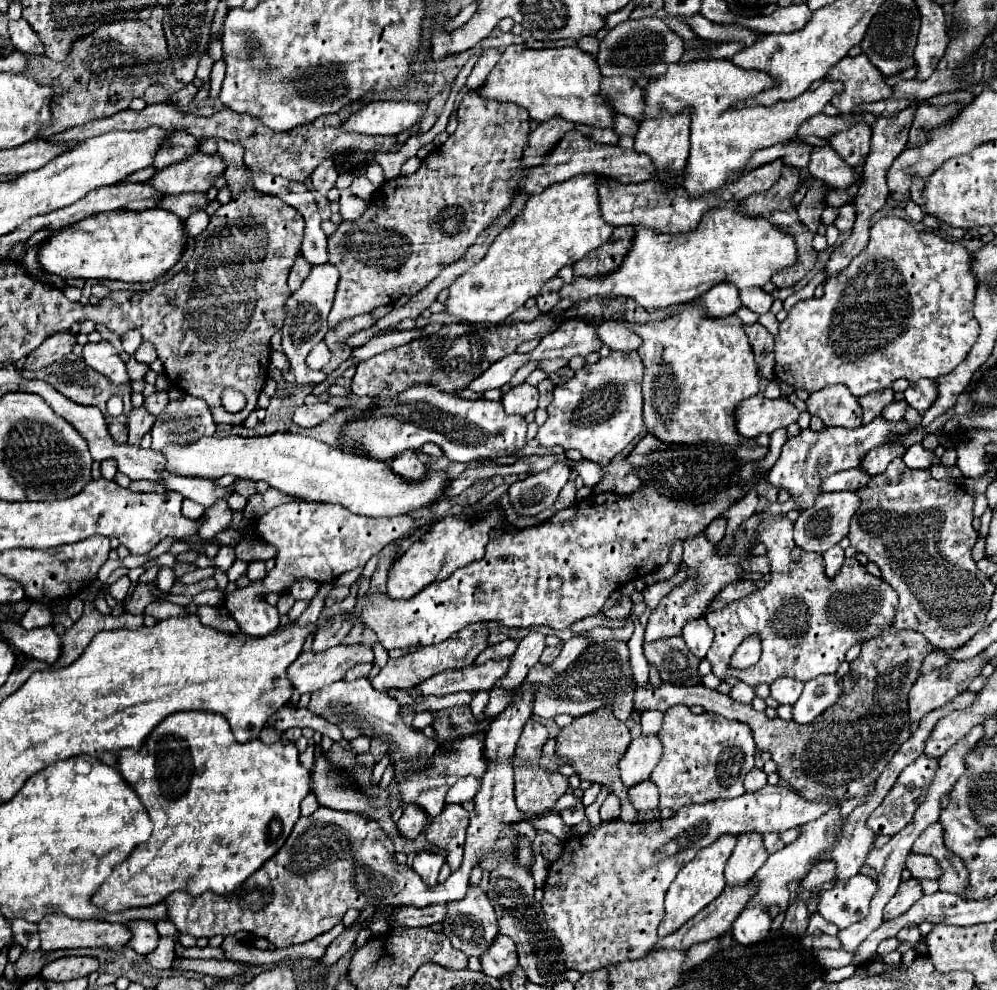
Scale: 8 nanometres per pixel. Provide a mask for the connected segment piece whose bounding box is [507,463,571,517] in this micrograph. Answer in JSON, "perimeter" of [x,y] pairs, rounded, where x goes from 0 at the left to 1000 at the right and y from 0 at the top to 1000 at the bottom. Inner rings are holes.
{"perimeter":[[[557,468],[543,478],[535,478],[525,486],[517,486],[515,490],[511,490],[509,500],[515,516],[523,522],[537,522],[539,518],[551,514],[569,488],[571,478],[573,476],[569,470]]]}

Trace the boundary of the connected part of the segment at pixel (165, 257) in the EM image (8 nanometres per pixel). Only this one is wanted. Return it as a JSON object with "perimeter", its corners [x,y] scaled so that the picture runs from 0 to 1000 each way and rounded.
{"perimeter":[[[161,209],[147,213],[109,213],[87,223],[79,223],[67,231],[53,235],[37,254],[37,266],[45,276],[63,282],[117,282],[117,284],[151,284],[170,274],[184,256],[186,247],[184,223]]]}

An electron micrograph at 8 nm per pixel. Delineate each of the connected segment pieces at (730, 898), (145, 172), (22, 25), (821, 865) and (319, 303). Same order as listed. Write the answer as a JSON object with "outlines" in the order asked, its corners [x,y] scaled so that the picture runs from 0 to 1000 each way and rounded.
{"outlines":[[[[751,892],[745,896],[729,896],[713,914],[709,914],[709,918],[705,918],[705,922],[697,924],[693,930],[689,930],[689,934],[685,934],[677,942],[663,946],[655,961],[661,959],[689,961],[693,959],[693,955],[723,946],[735,934],[735,930],[747,916],[745,912],[749,912],[753,904],[755,900]]],[[[153,168],[147,169],[145,171],[139,172],[134,174],[133,176],[126,179],[123,183],[119,185],[126,185],[126,184],[145,184],[150,181],[155,175],[157,171]]],[[[21,17],[17,21],[9,21],[9,37],[13,47],[21,54],[43,54],[43,43],[39,35],[27,25],[27,19]]],[[[821,870],[815,874],[811,884],[803,890],[803,896],[807,898],[819,898],[821,894],[838,888],[838,870]]],[[[330,266],[328,268],[313,269],[310,280],[286,304],[286,326],[282,330],[282,334],[284,334],[282,348],[284,348],[284,357],[288,359],[288,363],[292,367],[292,373],[294,373],[296,383],[298,383],[298,389],[322,387],[328,381],[324,375],[312,375],[312,373],[308,373],[306,361],[308,361],[308,357],[320,344],[324,344],[326,336],[330,334],[330,330],[328,330],[328,318],[330,318],[332,308],[334,308],[338,284],[340,284],[340,274],[336,270],[332,270]]]]}

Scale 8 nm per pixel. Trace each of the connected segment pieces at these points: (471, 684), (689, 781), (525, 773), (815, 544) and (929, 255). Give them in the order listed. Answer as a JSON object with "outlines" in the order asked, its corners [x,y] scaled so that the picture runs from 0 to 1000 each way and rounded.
{"outlines":[[[[513,664],[505,668],[488,668],[484,672],[472,672],[454,678],[442,678],[420,692],[424,702],[446,702],[458,698],[490,698],[505,680],[509,680]]],[[[677,712],[665,720],[665,732],[661,738],[661,746],[665,748],[667,761],[665,761],[661,773],[653,781],[653,789],[661,795],[661,801],[663,801],[661,817],[669,815],[669,817],[677,819],[677,817],[683,817],[693,811],[733,807],[733,805],[741,805],[747,801],[745,787],[753,779],[753,775],[757,773],[755,767],[757,767],[759,755],[757,755],[753,736],[749,732],[745,732],[743,728],[733,728],[733,726],[721,724],[719,720],[697,722],[691,718],[691,714]]],[[[521,773],[517,777],[517,809],[523,819],[541,821],[567,801],[569,787],[563,781],[549,781],[549,777],[537,777],[537,773]]],[[[838,496],[838,498],[823,498],[815,512],[803,516],[801,524],[797,526],[797,548],[805,557],[827,559],[831,553],[842,548],[852,538],[852,526],[862,514],[862,500],[856,496]]],[[[904,219],[882,221],[874,229],[870,249],[842,278],[827,286],[827,298],[823,302],[801,304],[781,326],[777,340],[777,381],[809,397],[846,387],[858,401],[866,401],[894,391],[904,381],[918,387],[926,381],[940,383],[954,377],[982,340],[982,326],[974,316],[978,304],[978,276],[974,268],[976,258],[964,245],[942,241],[932,233],[920,233]]]]}

